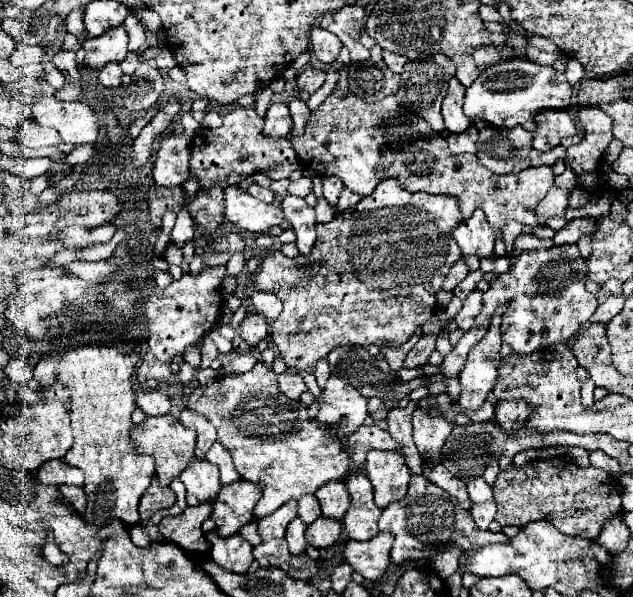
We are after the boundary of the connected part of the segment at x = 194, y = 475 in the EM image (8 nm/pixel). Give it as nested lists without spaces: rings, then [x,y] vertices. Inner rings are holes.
[[[199,457],[191,459],[191,463],[181,471],[179,479],[183,481],[187,489],[189,505],[199,505],[203,501],[215,501],[221,489],[219,469],[207,459],[199,459]]]

